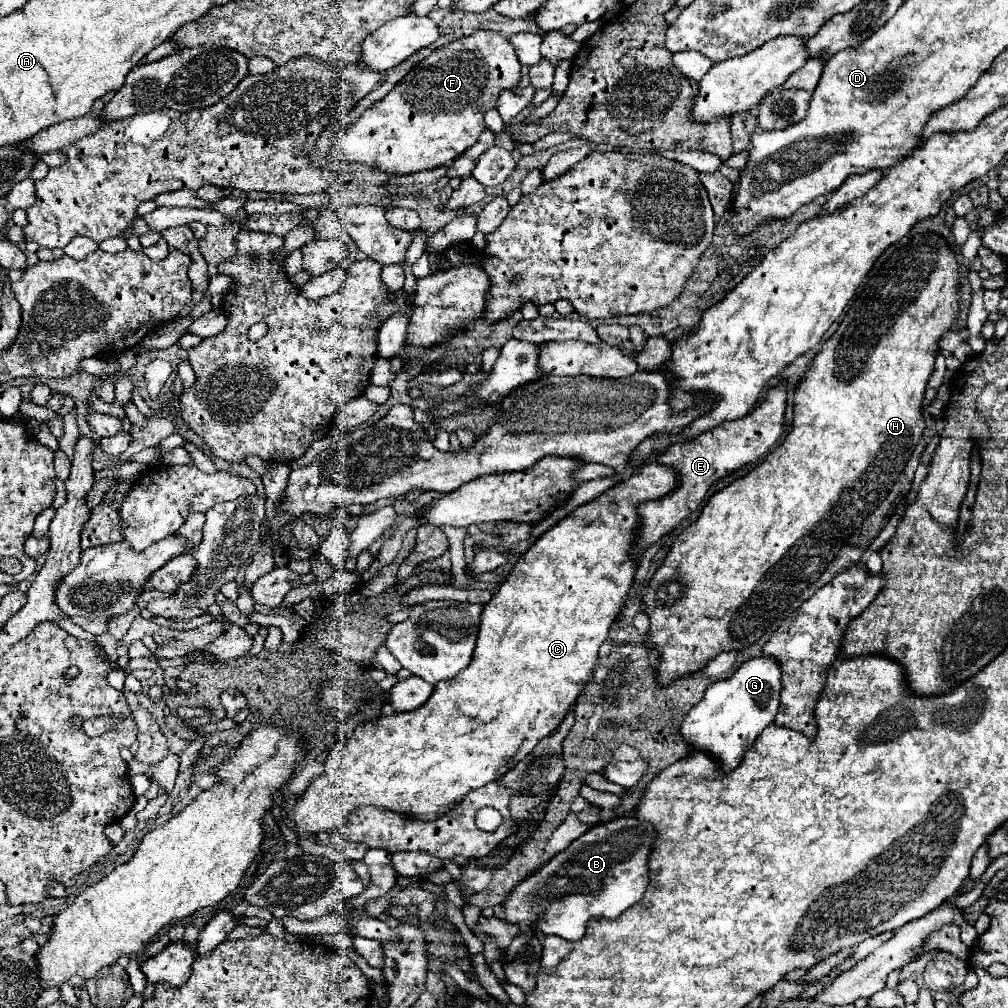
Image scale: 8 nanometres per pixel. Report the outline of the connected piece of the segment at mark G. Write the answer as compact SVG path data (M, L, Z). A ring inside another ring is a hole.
M755 657L743 663L731 679L717 681L707 687L705 697L695 705L679 727L679 735L691 747L719 761L719 773L737 769L743 761L743 753L755 743L761 731L775 721L779 711L781 693L781 667L771 657Z

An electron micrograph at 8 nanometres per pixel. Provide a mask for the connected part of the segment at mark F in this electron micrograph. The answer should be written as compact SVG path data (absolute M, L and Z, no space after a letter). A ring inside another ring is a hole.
M475 33L453 41L441 49L435 49L423 63L419 63L395 89L367 109L361 119L351 125L343 135L333 139L333 163L361 163L371 169L381 169L387 173L419 173L435 167L443 167L455 161L465 149L475 145L477 137L485 131L483 115L497 107L499 93L505 89L515 89L521 81L521 63L517 61L515 49L507 37L499 33Z

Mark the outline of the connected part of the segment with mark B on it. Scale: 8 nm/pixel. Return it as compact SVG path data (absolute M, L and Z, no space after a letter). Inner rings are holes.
M635 817L595 825L567 849L549 859L537 873L529 875L509 891L503 905L503 919L509 925L533 925L543 935L557 935L579 941L589 919L615 919L635 905L647 889L647 855L653 845L653 827Z

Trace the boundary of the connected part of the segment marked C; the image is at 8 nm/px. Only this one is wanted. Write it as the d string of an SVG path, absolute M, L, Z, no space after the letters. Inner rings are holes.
M657 461L645 463L627 481L613 485L545 531L513 565L499 591L485 605L471 665L455 679L439 681L427 703L419 709L381 715L373 719L371 725L363 723L341 749L331 749L323 775L309 783L299 803L289 811L297 833L315 835L341 827L345 817L361 805L377 805L419 821L435 821L461 803L473 789L505 775L513 765L523 761L543 737L553 735L589 683L599 659L599 647L609 637L609 629L635 579L637 561L629 553L639 525L637 507L643 501L665 497L665 493L677 489L677 483L679 477L673 467Z

